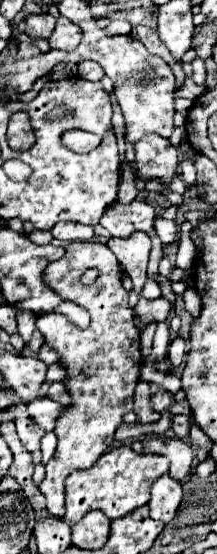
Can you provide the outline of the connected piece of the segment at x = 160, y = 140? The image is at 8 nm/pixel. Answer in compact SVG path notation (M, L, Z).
M143 137L135 145L135 155L137 173L143 179L159 177L165 183L169 183L173 173L177 171L177 149L165 137Z

